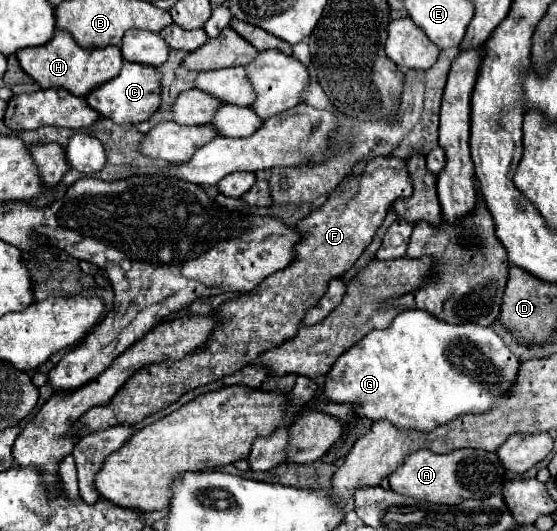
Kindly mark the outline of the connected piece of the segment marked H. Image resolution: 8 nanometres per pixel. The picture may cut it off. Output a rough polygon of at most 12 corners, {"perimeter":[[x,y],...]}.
{"perimeter":[[56,30],[18,50],[40,88],[86,96],[124,64],[118,46],[84,50]]}

